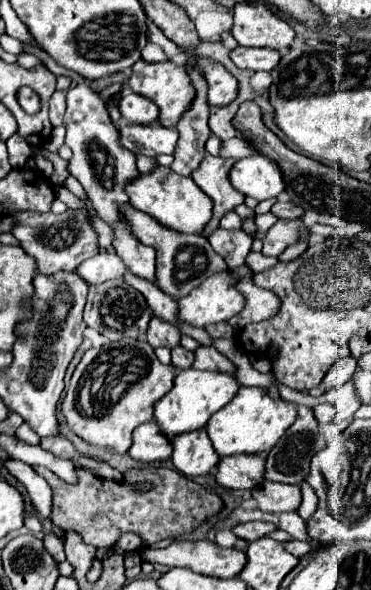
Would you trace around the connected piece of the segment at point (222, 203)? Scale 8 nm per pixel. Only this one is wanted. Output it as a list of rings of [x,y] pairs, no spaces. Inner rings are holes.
[[[207,155],[201,161],[201,165],[195,169],[195,173],[191,175],[193,181],[199,185],[199,189],[203,189],[203,193],[207,193],[213,201],[213,217],[205,225],[203,237],[209,237],[215,229],[219,229],[219,219],[225,213],[233,211],[237,205],[241,205],[245,199],[243,195],[239,195],[239,191],[235,191],[231,187],[229,179],[227,179],[233,163],[235,163],[235,159]]]

